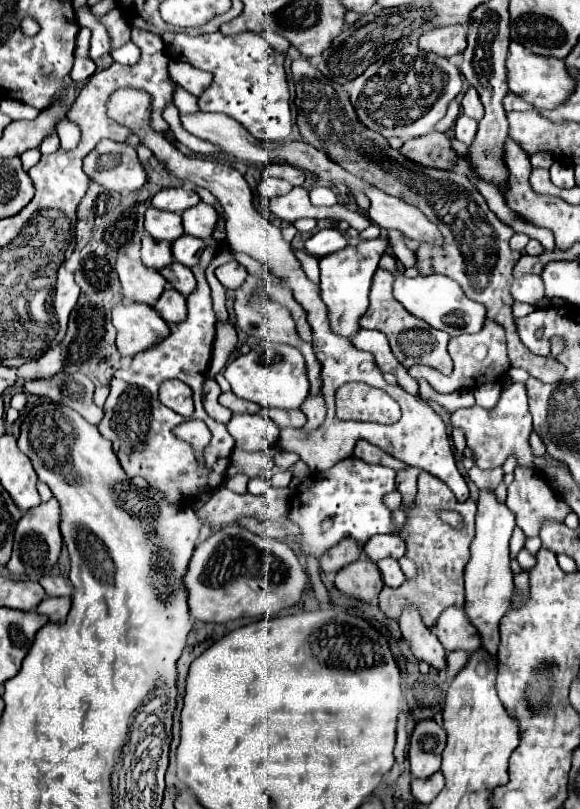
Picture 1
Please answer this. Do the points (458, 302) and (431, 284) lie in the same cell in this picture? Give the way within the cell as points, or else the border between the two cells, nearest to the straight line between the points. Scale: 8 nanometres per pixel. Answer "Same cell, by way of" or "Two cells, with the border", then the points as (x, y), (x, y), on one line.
Same cell, by way of (437, 302)

